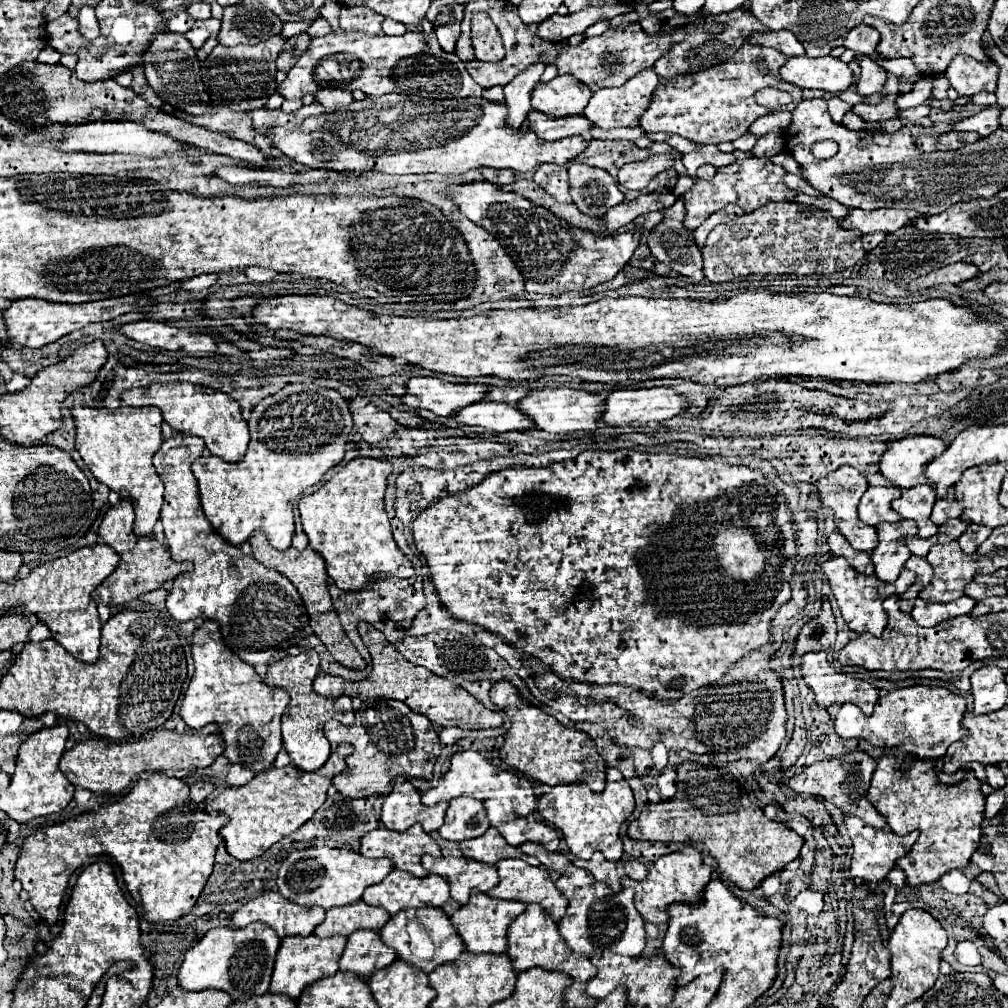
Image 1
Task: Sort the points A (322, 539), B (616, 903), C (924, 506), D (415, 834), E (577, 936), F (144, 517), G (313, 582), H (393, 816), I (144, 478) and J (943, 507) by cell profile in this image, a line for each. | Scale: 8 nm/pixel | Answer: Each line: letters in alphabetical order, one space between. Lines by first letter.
A
B E
C
D
F I
G
H
J

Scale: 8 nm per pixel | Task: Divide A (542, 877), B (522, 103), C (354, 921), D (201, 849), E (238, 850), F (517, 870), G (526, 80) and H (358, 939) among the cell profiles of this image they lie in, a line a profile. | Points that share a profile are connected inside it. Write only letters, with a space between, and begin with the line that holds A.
A F
B G
C
D
E
H

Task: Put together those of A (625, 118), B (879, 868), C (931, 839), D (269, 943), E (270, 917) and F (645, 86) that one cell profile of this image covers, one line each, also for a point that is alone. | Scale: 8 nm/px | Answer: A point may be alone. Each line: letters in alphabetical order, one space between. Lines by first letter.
A F
B
C
D
E

